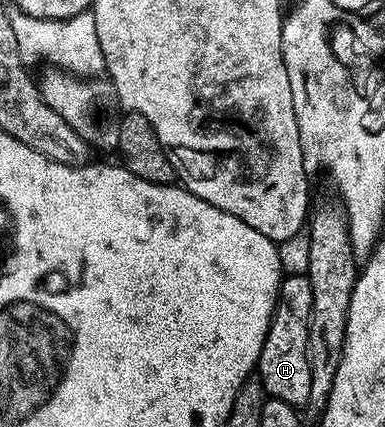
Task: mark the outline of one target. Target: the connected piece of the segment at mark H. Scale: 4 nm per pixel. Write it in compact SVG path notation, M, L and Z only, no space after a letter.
M287 274L279 284L279 299L261 348L257 377L264 395L285 400L296 408L306 407L309 400L309 318L313 312L313 288L309 288L306 274Z

